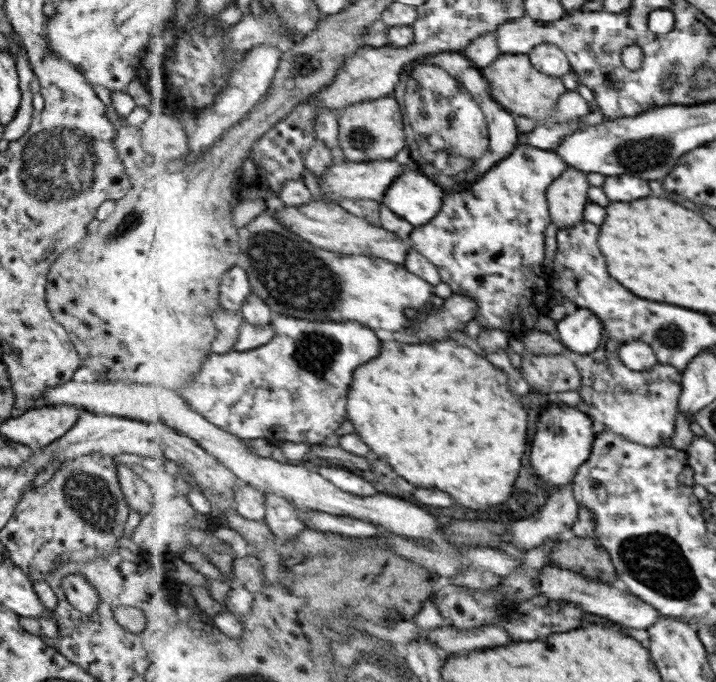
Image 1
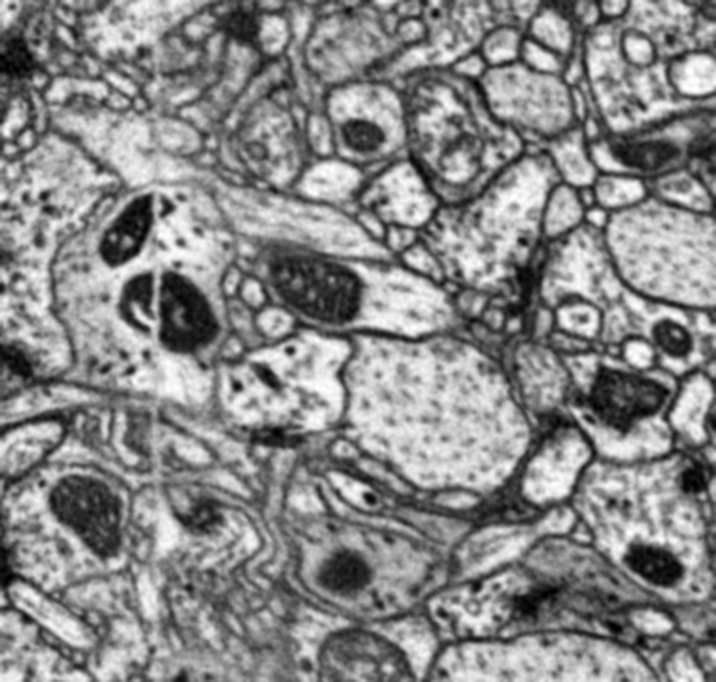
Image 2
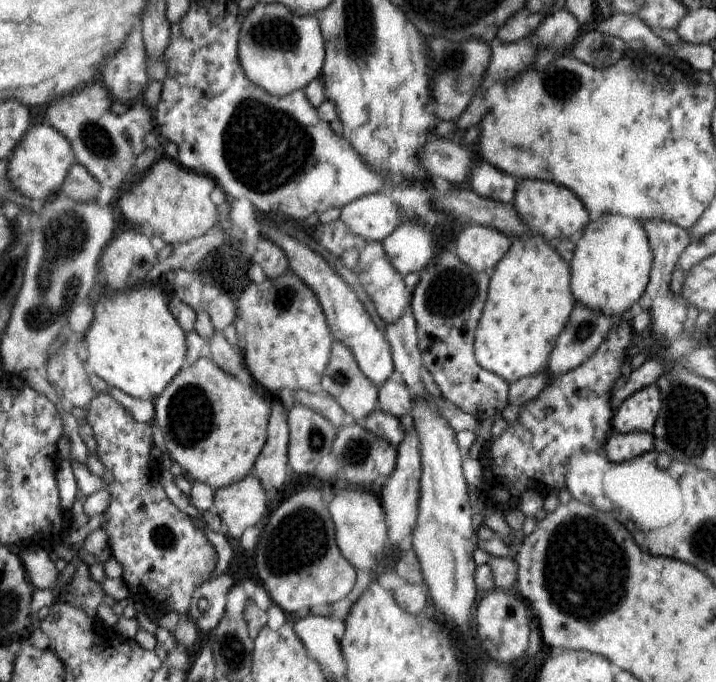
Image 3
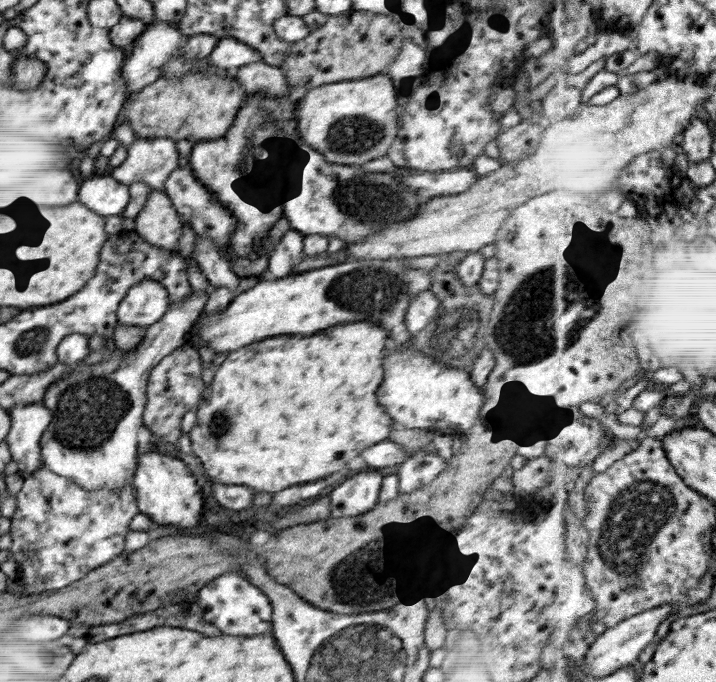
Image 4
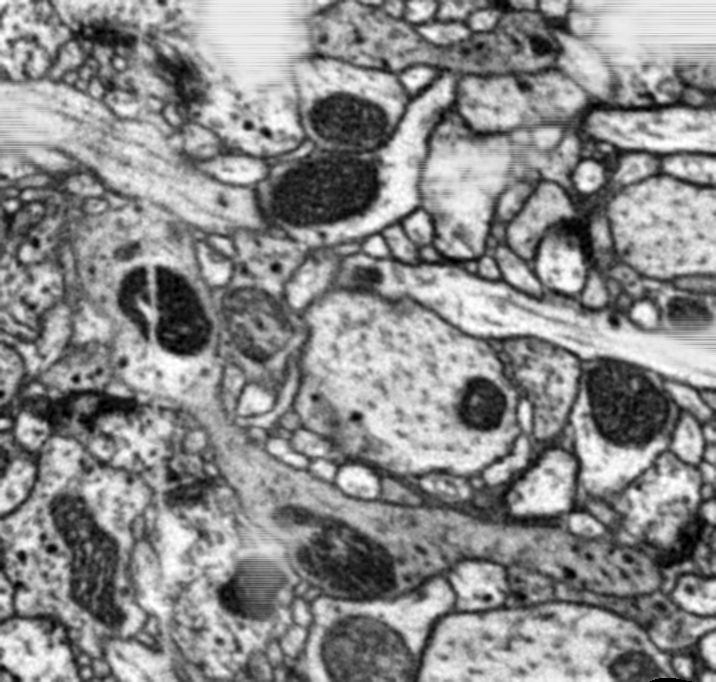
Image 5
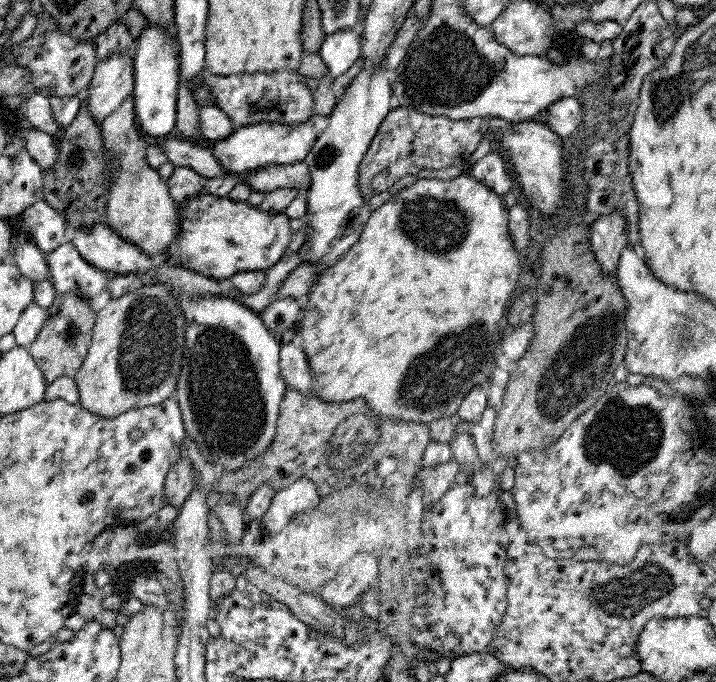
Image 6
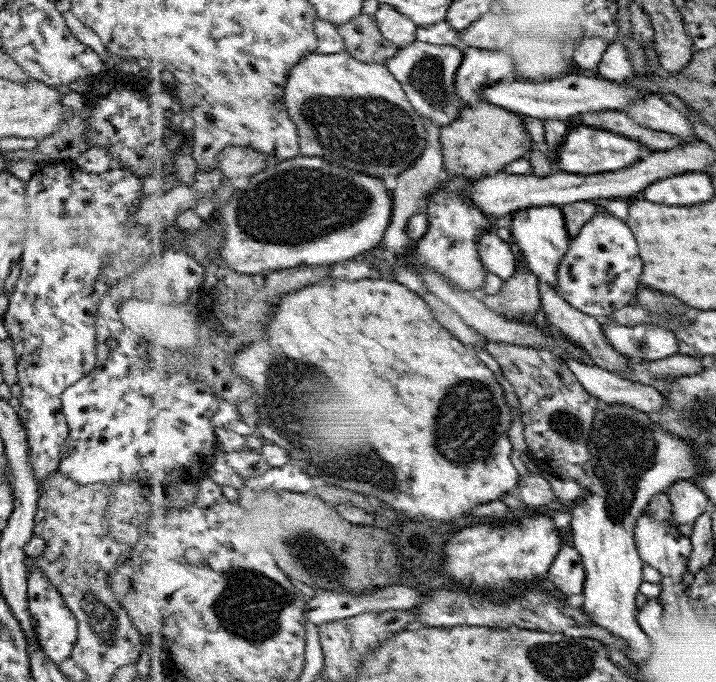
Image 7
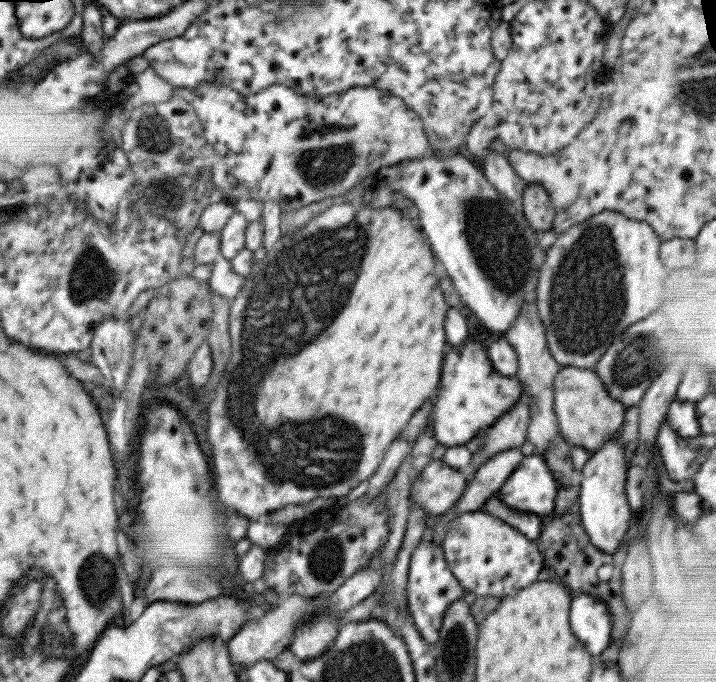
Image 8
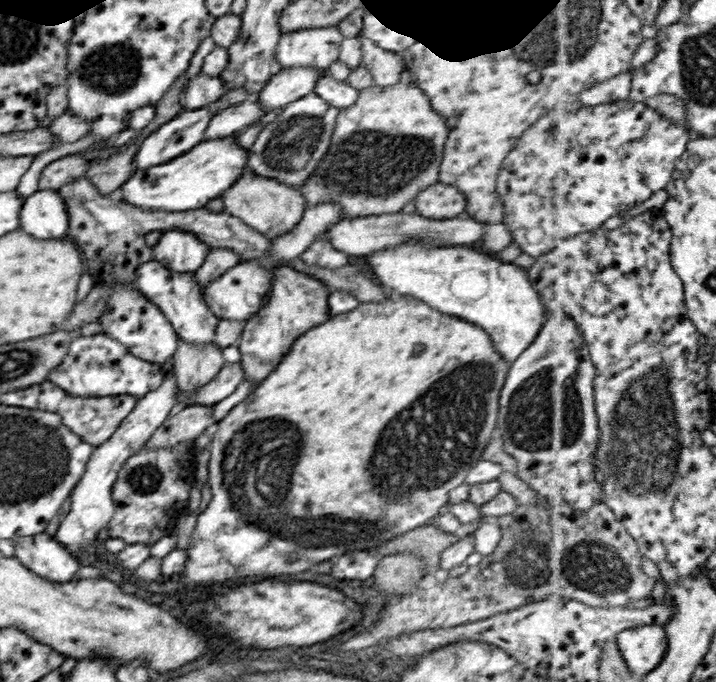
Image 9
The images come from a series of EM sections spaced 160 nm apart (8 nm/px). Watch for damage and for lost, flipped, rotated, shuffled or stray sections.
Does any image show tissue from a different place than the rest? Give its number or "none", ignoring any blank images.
3

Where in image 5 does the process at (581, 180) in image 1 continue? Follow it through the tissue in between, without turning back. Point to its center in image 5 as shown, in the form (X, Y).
(550, 205)

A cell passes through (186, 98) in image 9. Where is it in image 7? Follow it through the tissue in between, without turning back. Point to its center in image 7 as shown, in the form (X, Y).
(481, 67)

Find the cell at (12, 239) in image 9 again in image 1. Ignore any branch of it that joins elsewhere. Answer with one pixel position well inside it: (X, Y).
(665, 253)

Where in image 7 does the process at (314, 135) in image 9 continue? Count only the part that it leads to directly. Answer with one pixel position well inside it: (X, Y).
(429, 72)

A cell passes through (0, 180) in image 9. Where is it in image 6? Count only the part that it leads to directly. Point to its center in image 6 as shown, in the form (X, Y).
(112, 78)

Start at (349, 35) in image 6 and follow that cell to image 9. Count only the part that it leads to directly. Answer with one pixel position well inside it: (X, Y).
(94, 366)

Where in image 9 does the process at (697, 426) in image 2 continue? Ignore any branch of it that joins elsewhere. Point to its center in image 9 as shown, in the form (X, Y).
(39, 554)

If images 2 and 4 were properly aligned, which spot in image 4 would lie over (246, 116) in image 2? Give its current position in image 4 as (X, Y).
(469, 116)

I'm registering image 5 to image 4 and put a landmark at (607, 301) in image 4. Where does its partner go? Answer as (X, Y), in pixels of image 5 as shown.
(103, 299)

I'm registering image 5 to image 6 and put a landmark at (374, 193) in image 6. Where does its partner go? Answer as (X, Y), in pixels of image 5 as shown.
(503, 345)

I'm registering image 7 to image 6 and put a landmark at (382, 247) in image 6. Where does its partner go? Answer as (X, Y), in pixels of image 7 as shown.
(451, 370)

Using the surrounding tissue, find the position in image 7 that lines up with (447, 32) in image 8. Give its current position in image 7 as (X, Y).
(71, 219)

